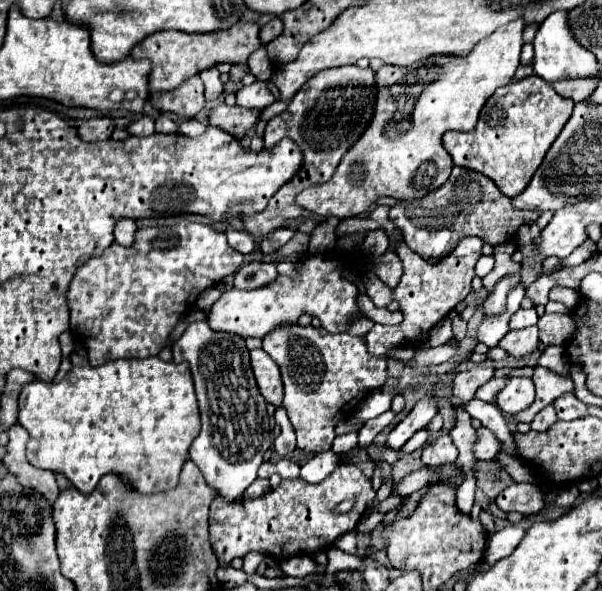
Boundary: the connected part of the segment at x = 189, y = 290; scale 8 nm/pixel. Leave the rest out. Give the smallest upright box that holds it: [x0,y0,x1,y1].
[67,220,243,366]

